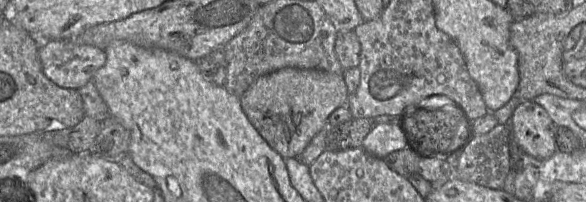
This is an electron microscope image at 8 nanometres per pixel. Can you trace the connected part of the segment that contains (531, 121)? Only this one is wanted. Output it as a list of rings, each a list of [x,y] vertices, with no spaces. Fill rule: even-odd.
[[[535,101],[520,102],[511,115],[509,127],[511,137],[525,154],[545,160],[557,151],[557,126]]]

